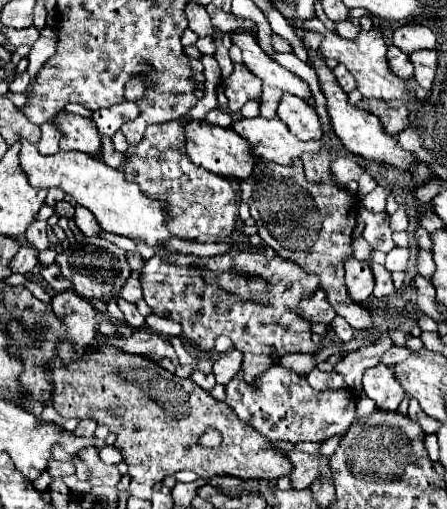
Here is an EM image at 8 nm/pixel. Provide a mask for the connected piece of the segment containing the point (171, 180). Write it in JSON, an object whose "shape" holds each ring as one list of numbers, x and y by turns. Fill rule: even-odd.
{"shape":[[202,56,204,64,204,98,198,100,196,108,190,110,186,116,166,124,152,124,146,128,144,138,138,146,128,146,124,152,126,162,118,166,122,174,126,174,128,182,140,186,140,190,154,200,166,202,166,226,174,238,180,240,196,240,200,234,208,234,214,238,226,238,236,228,238,218,238,196,228,178,212,174,186,156,184,148,184,124,186,120,204,120,206,112,216,108,216,86,220,78,220,66,214,56]]}

